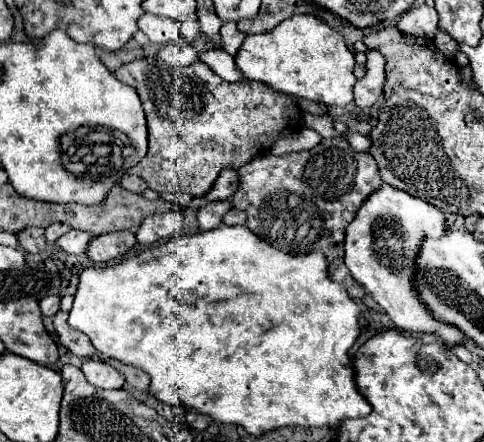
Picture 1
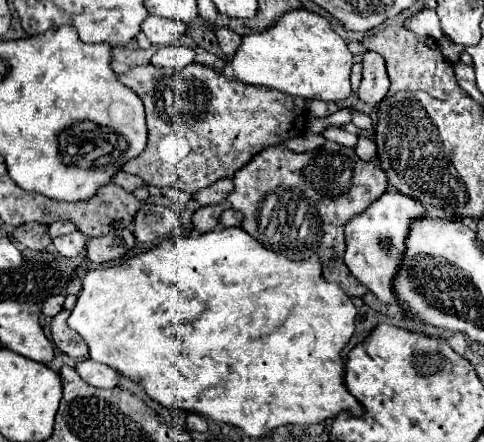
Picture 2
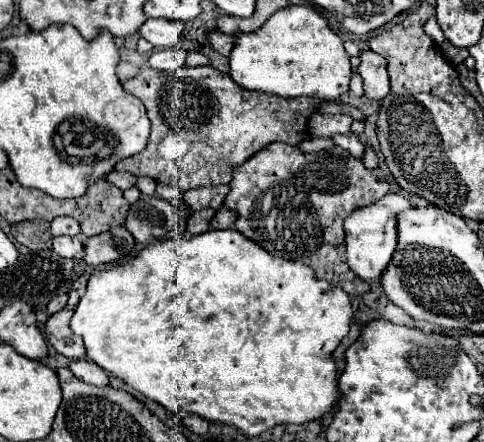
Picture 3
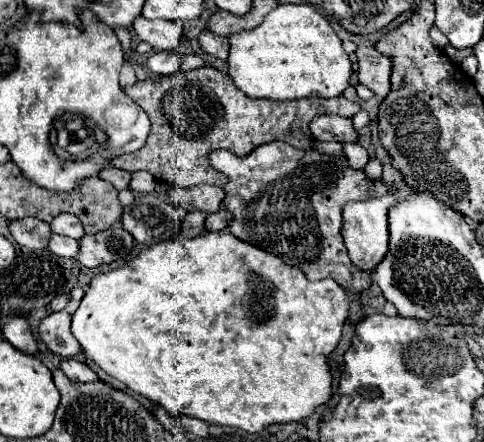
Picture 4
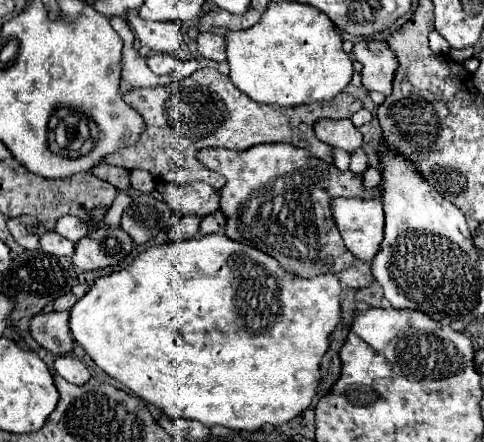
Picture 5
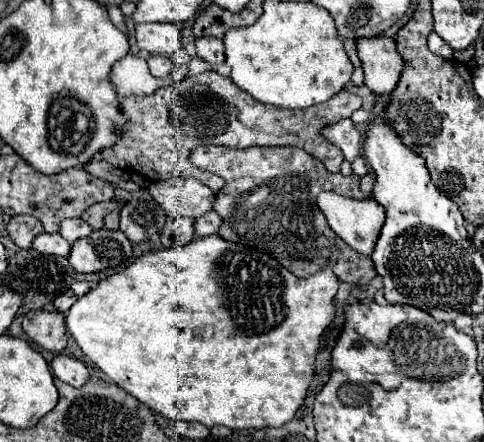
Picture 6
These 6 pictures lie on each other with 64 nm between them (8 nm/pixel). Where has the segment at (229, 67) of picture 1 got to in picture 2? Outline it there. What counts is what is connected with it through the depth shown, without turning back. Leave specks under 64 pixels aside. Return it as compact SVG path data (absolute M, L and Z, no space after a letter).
M198 52L198 54L196 54L196 58L194 58L194 62L196 62L196 64L210 66L210 68L216 68L218 72L222 72L222 68L224 68L224 62L222 62L218 56L208 54L208 52Z

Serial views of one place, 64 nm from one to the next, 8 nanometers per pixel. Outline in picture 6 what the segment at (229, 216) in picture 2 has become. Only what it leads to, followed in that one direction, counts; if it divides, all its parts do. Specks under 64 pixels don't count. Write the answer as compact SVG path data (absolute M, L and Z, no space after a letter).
M206 212L204 216L196 218L196 222L194 222L194 236L202 238L202 236L216 234L220 224L222 224L222 220L220 220L220 216L216 212Z

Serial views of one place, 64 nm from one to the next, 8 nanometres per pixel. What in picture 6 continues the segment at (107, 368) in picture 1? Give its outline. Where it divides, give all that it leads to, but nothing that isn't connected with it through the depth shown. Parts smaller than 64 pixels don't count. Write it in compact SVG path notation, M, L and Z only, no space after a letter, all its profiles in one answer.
M56 354L50 366L52 366L52 374L70 386L82 386L90 378L86 364L66 354Z

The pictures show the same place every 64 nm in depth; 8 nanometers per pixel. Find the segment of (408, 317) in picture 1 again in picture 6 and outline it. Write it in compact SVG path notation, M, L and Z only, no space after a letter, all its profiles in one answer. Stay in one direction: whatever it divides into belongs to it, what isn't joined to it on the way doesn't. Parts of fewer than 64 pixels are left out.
M320 192L318 196L318 206L324 212L330 228L356 252L360 254L372 254L372 248L380 236L380 230L384 226L384 208L372 200L372 198L364 198L364 200L356 200L356 198L346 198L334 192Z

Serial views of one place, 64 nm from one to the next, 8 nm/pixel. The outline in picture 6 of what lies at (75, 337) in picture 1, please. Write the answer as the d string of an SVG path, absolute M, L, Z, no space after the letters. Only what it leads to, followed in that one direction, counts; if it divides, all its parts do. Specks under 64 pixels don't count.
M32 310L22 320L24 332L40 348L58 354L66 346L66 324L64 314L52 310Z

